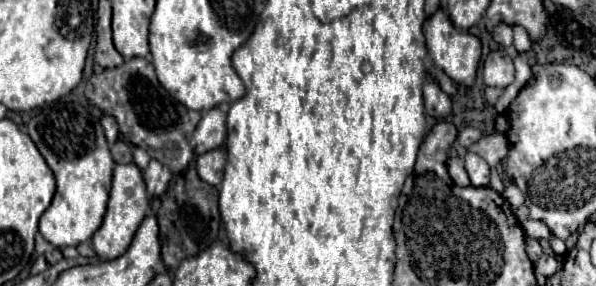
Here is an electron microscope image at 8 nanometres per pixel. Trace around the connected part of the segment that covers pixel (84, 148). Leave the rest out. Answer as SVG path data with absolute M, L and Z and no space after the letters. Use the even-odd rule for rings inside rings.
M53 102L43 106L27 124L27 134L49 164L57 180L57 192L51 206L39 218L41 236L55 248L77 246L91 240L103 224L111 190L113 158L107 148L103 128L91 114L75 102Z

